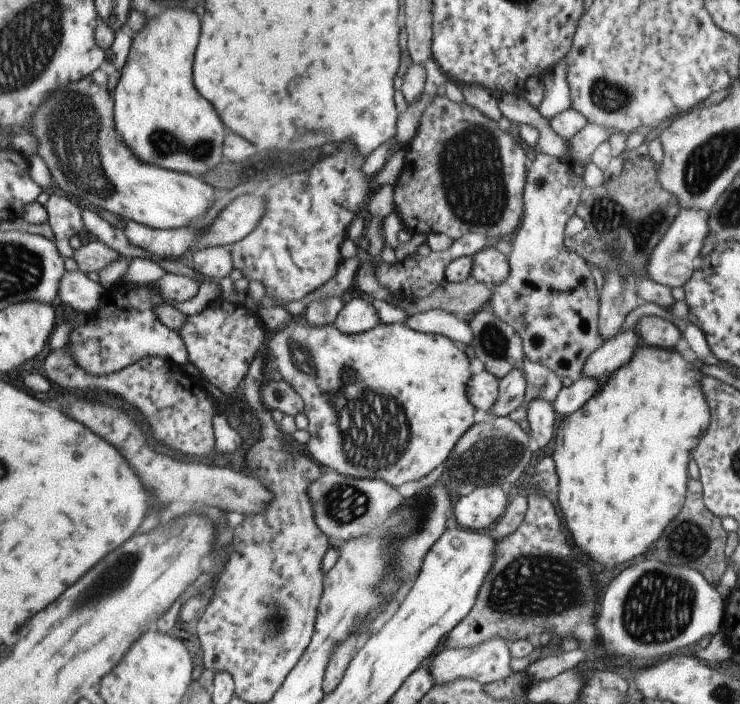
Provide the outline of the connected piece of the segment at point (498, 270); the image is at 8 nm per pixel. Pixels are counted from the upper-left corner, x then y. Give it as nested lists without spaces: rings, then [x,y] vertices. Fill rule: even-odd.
[[[485,245],[471,258],[470,275],[478,283],[483,283],[492,289],[497,283],[505,280],[508,273],[507,259],[493,245]]]

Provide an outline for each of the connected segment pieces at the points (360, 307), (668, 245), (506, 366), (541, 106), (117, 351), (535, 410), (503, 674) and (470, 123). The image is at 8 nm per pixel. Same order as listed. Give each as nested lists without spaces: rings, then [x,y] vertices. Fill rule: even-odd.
[[[353,297],[339,310],[332,325],[344,335],[356,335],[379,323],[375,310],[366,302],[366,298]]]
[[[681,207],[674,216],[665,234],[649,253],[648,261],[645,263],[645,276],[652,277],[652,281],[669,287],[682,286],[691,276],[696,265],[696,260],[701,252],[703,238],[708,234],[708,214],[698,208]]]
[[[479,310],[471,315],[468,325],[472,332],[471,346],[475,358],[483,363],[485,371],[500,379],[511,367],[521,368],[524,356],[522,340],[510,324],[503,322],[492,310]]]
[[[564,57],[559,61],[551,72],[541,77],[543,98],[536,106],[536,111],[543,118],[551,118],[562,110],[570,107],[568,86],[565,80]]]
[[[166,273],[153,283],[111,285],[101,293],[93,312],[85,315],[85,322],[71,328],[66,351],[79,368],[94,377],[111,375],[145,357],[159,357],[182,367],[188,363],[182,336],[157,319],[157,308],[193,298],[198,284],[183,275]]]
[[[533,398],[526,404],[526,420],[533,447],[545,446],[553,436],[555,414],[552,406],[542,398]]]
[[[493,637],[477,647],[470,649],[447,649],[442,648],[430,661],[427,672],[433,685],[446,685],[455,679],[471,679],[484,685],[494,680],[503,680],[512,672],[508,665],[509,641]]]
[[[435,96],[433,102],[427,106],[426,110],[421,116],[419,127],[411,140],[409,140],[409,146],[405,148],[404,164],[401,170],[401,174],[393,185],[393,209],[396,209],[399,216],[402,219],[402,225],[404,230],[415,234],[429,234],[429,233],[443,233],[450,236],[452,239],[463,236],[465,233],[478,233],[479,235],[485,234],[488,237],[494,237],[495,239],[501,239],[503,236],[509,236],[511,232],[516,230],[519,226],[522,212],[523,201],[521,198],[527,159],[525,158],[525,152],[521,147],[521,142],[512,132],[506,132],[505,134],[497,127],[497,122],[485,117],[477,109],[470,107],[469,105],[458,105],[452,103],[448,99],[439,96]]]

